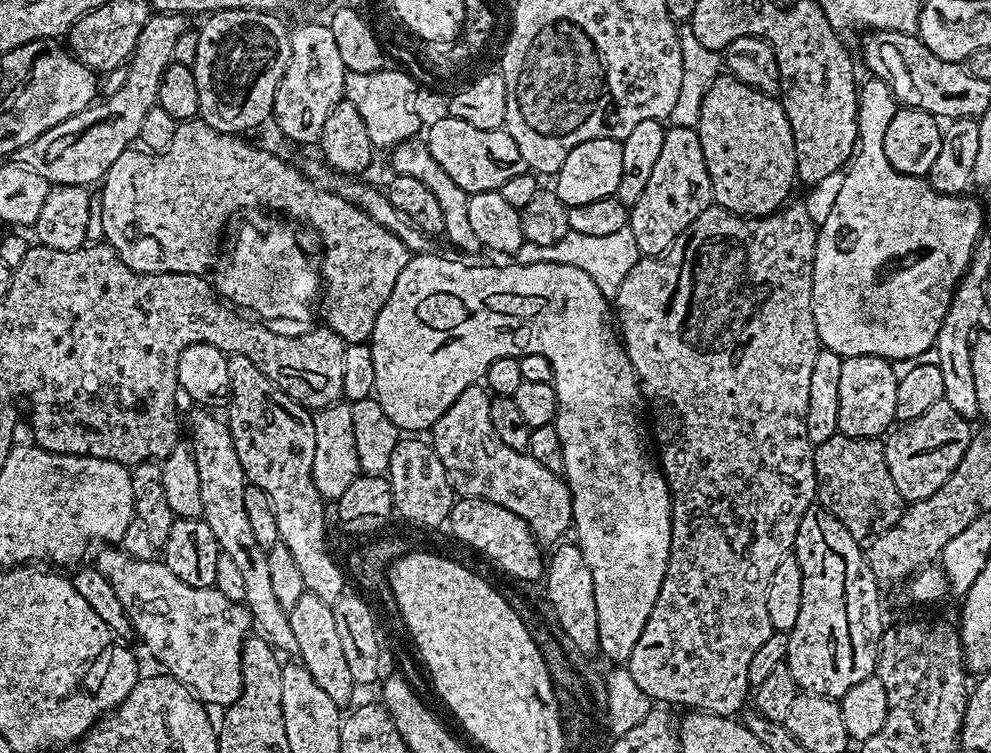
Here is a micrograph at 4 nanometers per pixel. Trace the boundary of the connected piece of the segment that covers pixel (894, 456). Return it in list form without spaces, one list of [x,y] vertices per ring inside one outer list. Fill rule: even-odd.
[[[939,400],[934,402],[918,418],[897,423],[883,437],[886,466],[890,466],[890,478],[894,478],[894,486],[898,486],[905,501],[925,500],[934,494],[954,474],[954,470],[962,462],[966,450],[972,441],[973,425],[950,402]]]

